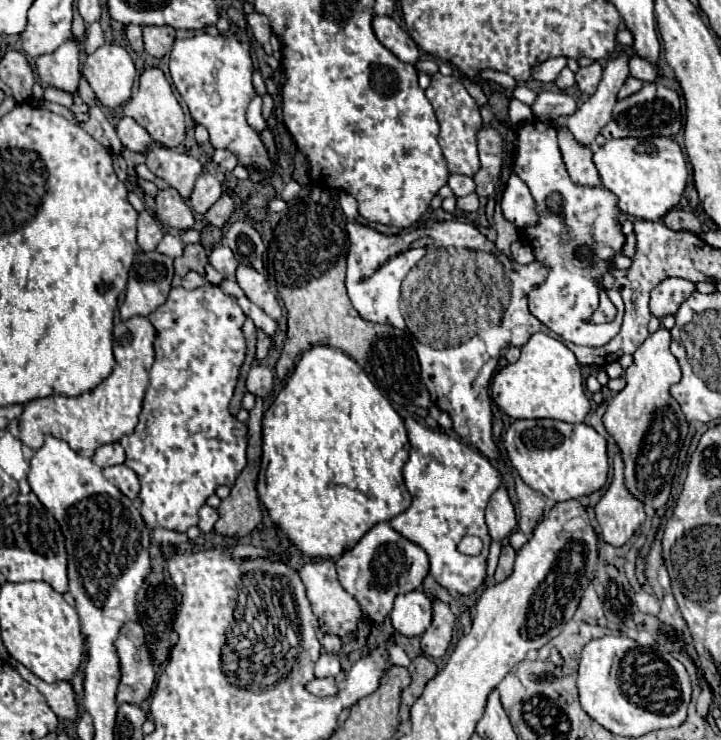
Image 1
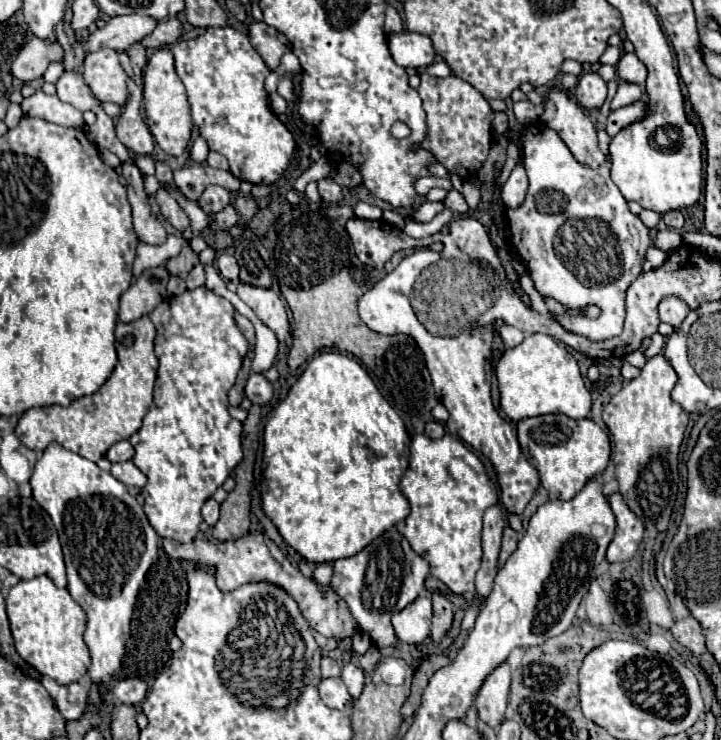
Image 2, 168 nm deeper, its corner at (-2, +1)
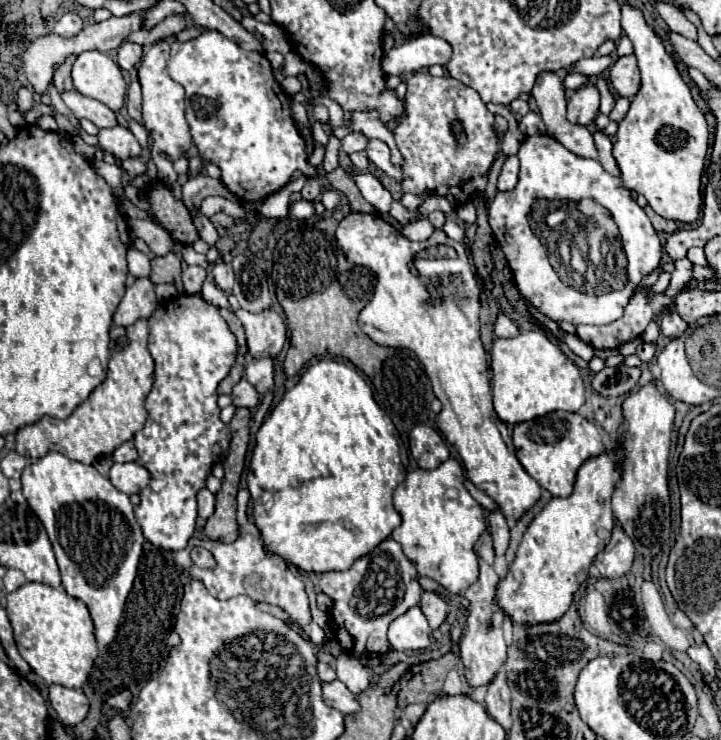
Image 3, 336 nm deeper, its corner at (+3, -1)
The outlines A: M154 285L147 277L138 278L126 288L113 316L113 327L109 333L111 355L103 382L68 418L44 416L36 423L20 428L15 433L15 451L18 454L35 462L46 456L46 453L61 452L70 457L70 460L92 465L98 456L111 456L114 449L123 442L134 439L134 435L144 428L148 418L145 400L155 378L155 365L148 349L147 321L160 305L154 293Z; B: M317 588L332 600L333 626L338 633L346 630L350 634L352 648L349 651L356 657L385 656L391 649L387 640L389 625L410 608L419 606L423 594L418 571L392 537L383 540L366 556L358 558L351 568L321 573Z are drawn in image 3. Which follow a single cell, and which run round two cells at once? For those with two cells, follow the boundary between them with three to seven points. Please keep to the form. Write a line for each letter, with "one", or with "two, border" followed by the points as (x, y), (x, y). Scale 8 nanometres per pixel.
A: two, border (146, 319), (141, 317), (125, 327), (113, 325)
B: one

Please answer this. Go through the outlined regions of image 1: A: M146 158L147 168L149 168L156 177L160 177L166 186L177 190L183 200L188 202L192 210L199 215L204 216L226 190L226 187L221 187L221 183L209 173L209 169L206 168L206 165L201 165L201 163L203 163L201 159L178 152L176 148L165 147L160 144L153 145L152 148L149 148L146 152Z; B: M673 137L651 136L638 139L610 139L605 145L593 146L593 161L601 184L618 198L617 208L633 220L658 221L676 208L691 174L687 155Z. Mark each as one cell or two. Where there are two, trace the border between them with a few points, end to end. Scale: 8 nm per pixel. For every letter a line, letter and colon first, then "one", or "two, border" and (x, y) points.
A: two, border (205, 167), (195, 180), (189, 202)
B: one

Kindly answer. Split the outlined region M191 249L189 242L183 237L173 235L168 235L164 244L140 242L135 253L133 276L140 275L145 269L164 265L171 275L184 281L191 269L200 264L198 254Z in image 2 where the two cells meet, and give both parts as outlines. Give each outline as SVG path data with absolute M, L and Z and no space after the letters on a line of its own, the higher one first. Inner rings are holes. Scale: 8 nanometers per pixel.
M168 235L164 244L151 245L140 242L135 253L133 276L140 275L145 269L164 265L168 259L178 256L184 241L183 237Z
M185 240L179 255L168 259L167 263L164 264L171 275L177 276L183 281L189 275L191 269L200 264L198 254L195 254L191 249L189 242Z

